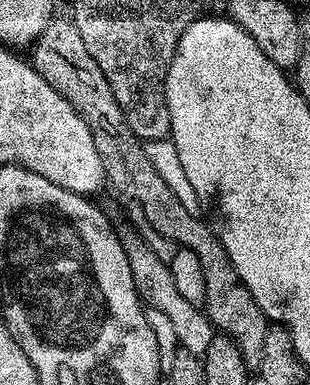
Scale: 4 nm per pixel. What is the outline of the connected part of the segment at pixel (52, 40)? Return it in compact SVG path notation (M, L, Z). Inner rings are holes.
M54 18L43 29L43 33L34 41L31 48L31 62L36 71L68 101L83 117L87 129L91 129L91 141L95 141L95 149L99 153L99 161L103 161L105 178L108 186L114 187L130 203L137 203L142 220L148 225L154 236L171 239L178 248L186 247L199 257L199 265L203 268L203 282L207 288L204 313L220 334L233 340L233 344L241 351L246 364L256 364L261 358L263 337L267 337L271 323L266 319L263 309L251 297L251 293L243 285L239 273L231 265L231 257L227 257L227 249L223 249L221 238L216 230L204 223L204 218L187 213L171 188L159 177L159 172L151 165L145 152L145 143L131 133L131 125L123 117L123 109L115 101L115 93L111 93L111 85L107 85L107 77L95 65L95 57L87 53L87 45L83 45L83 37L79 37L79 29L73 24L72 18Z

